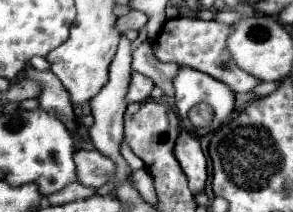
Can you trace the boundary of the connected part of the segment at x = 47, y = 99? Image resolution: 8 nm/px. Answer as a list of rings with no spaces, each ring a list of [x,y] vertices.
[[[28,68],[26,76],[36,78],[38,82],[44,84],[44,92],[40,94],[40,108],[54,114],[56,118],[60,118],[64,122],[64,126],[76,134],[78,132],[78,124],[76,124],[76,114],[74,114],[74,106],[70,102],[70,94],[68,90],[62,86],[62,82],[52,74],[52,72],[38,72]]]

